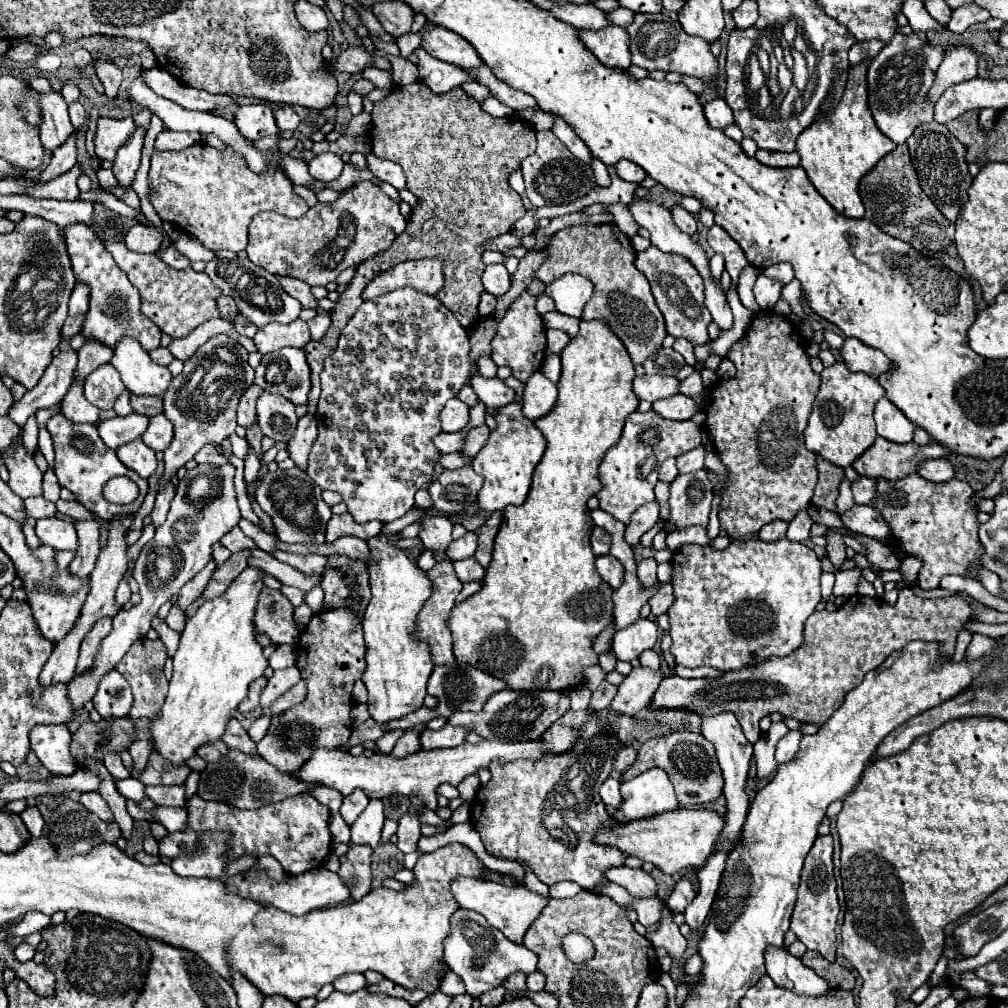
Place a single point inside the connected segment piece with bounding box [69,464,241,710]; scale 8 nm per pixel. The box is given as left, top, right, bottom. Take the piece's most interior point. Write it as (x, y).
(204, 508)

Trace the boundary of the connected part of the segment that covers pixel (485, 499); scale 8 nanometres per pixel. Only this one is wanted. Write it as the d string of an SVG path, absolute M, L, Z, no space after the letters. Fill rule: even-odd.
M511 402L503 406L501 412L495 416L495 422L497 428L491 432L487 444L473 460L473 470L483 476L483 488L477 496L479 506L487 512L503 510L509 504L519 506L527 500L533 470L545 452L545 438L531 420L525 420L521 412L521 402Z

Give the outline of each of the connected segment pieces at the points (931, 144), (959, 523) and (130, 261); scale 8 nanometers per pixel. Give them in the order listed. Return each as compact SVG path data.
M937 122L917 126L907 140L907 146L923 192L933 200L933 204L943 212L947 220L955 222L961 206L967 200L967 190L973 182L965 162L965 146L947 130L947 126Z
M911 474L903 480L877 480L877 498L873 508L877 508L887 524L891 526L891 542L901 544L909 556L923 560L919 572L919 584L923 590L939 586L945 574L967 576L967 566L981 560L981 544L977 540L977 510L971 510L969 498L973 490L967 482L957 478L935 484L919 474Z
M105 242L105 246L113 254L117 266L121 266L131 284L139 290L141 312L149 320L153 320L163 334L169 334L171 338L185 338L199 324L211 318L219 318L217 298L221 296L221 290L211 282L205 272L195 272L193 268L175 270L159 260L155 254L129 252L123 242Z

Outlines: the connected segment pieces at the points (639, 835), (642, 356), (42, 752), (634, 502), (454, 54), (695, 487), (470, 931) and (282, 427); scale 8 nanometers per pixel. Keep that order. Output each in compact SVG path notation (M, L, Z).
M673 810L647 820L621 822L615 830L601 826L595 832L595 842L619 848L627 856L635 856L641 862L651 862L663 874L675 874L689 866L703 866L711 854L719 834L723 830L723 816L713 810Z
M595 224L595 226L569 226L553 234L545 248L549 260L535 272L535 278L551 284L555 278L567 272L577 272L589 278L595 286L591 300L585 304L585 320L605 320L609 328L625 344L633 364L643 364L647 356L657 352L667 336L663 314L659 312L655 298L651 294L647 278L635 268L635 250L631 240L617 230L615 224Z
M37 724L29 734L31 748L41 760L41 764L55 776L69 776L77 770L71 754L71 732L67 724Z
M633 412L625 420L625 428L621 440L607 450L601 466L599 466L599 480L603 484L601 492L597 492L599 508L611 514L615 520L627 524L631 514L647 504L653 502L655 494L653 488L657 484L657 472L663 460L669 456L677 458L701 444L701 430L691 420L673 421L657 416L657 412Z
M425 26L421 28L421 46L425 48L425 52L429 52L433 58L461 66L461 68L477 68L483 66L483 60L477 58L477 52L473 50L473 46L457 36L455 32L449 32L441 26Z
M703 468L697 472L679 474L669 486L671 494L669 522L675 522L675 528L695 526L695 524L707 526L713 500L711 488L713 484Z
M463 908L451 918L451 936L445 940L445 962L465 982L467 994L473 998L501 986L509 974L523 972L529 976L537 968L537 956L533 952L523 944L513 944L477 912Z
M263 392L257 400L257 422L265 436L275 442L289 442L297 426L295 406L277 394Z

